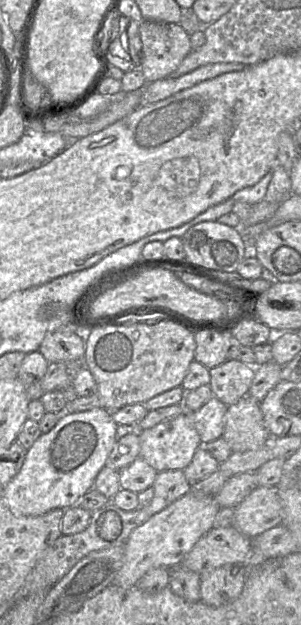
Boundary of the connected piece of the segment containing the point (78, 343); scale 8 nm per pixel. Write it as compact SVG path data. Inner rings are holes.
M73 331L47 332L38 351L48 363L82 361L85 355L83 334Z

